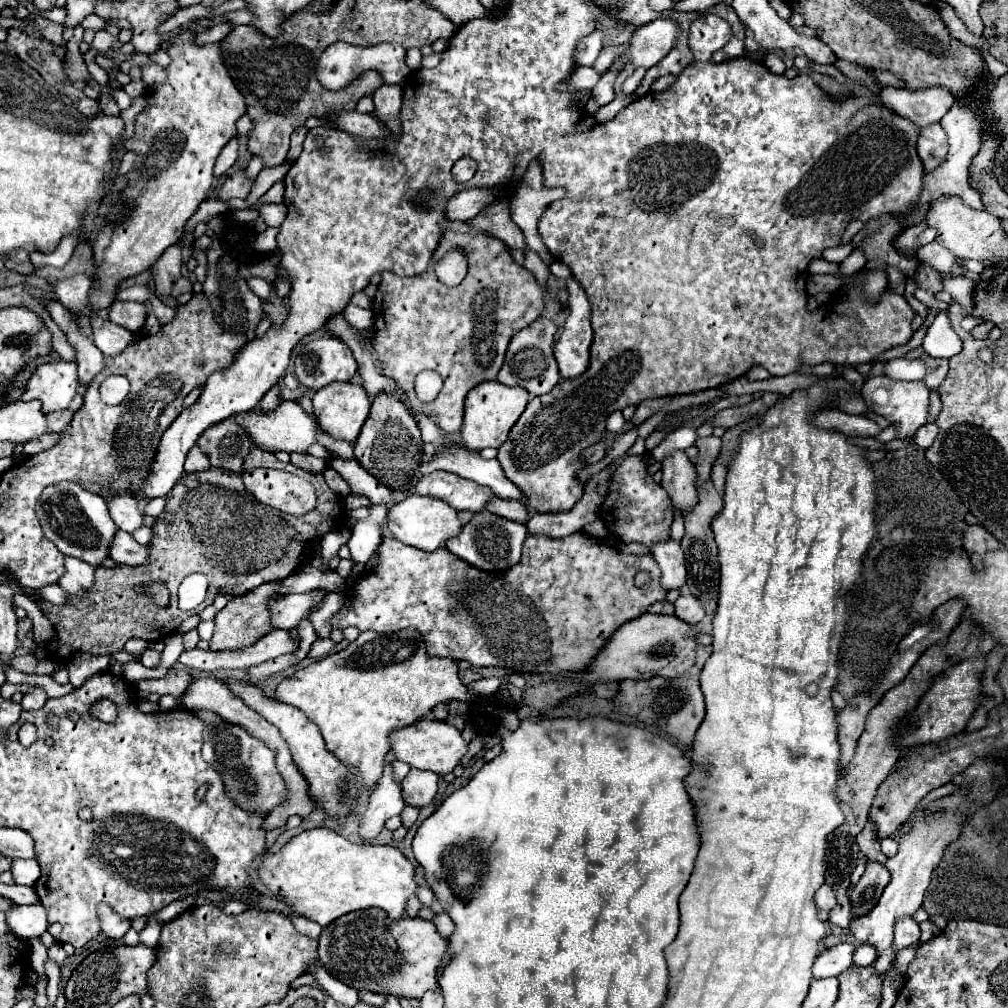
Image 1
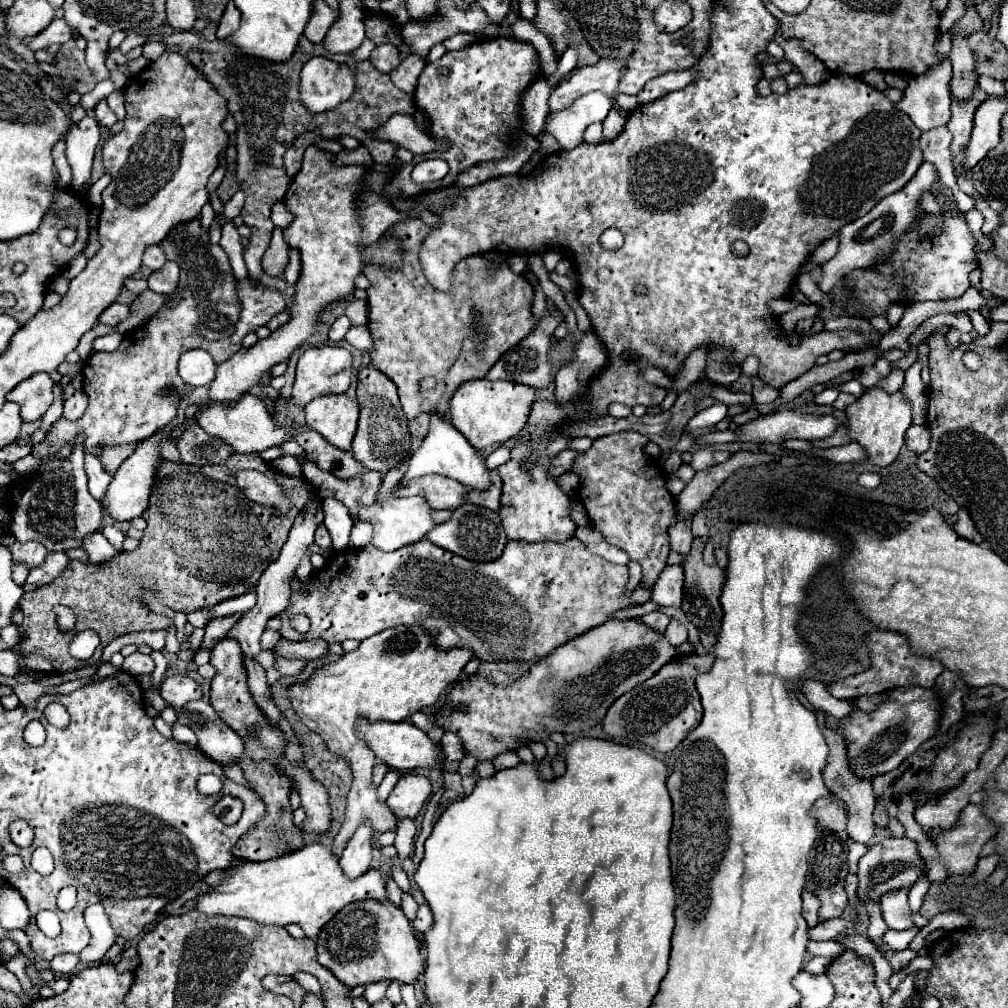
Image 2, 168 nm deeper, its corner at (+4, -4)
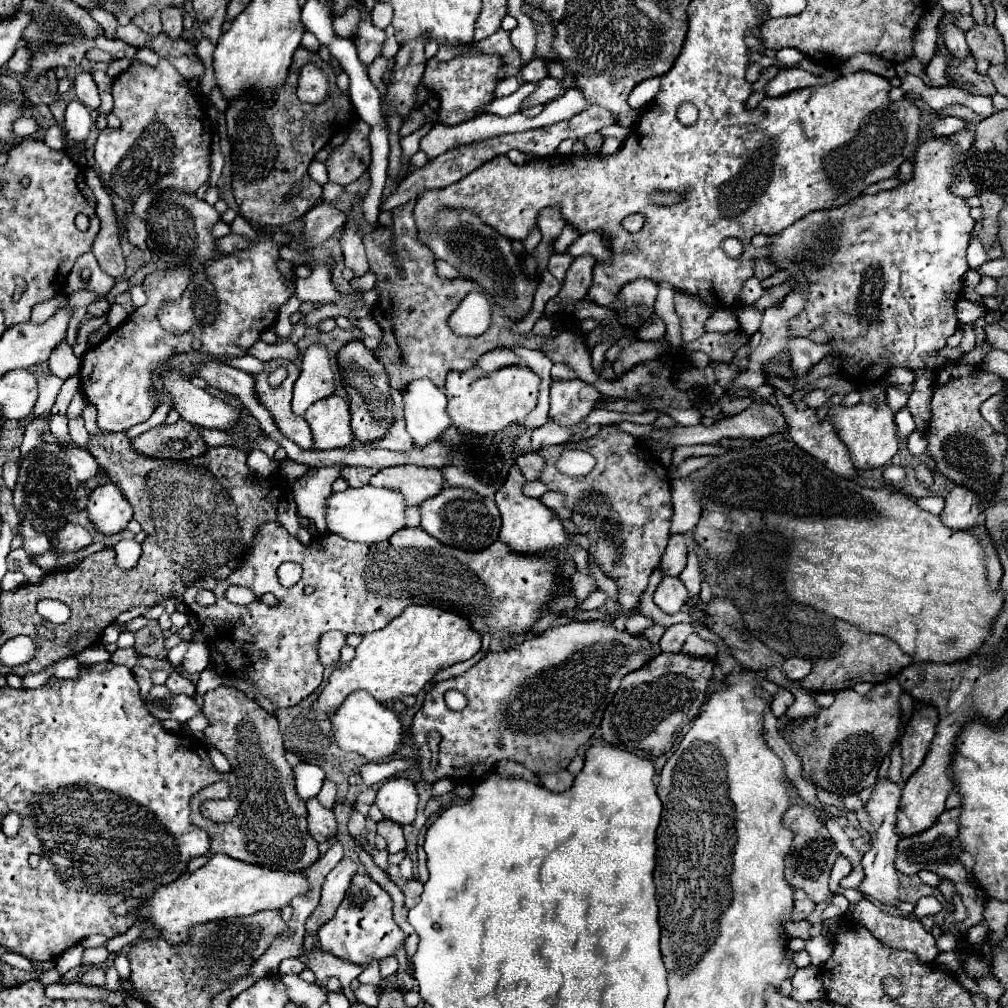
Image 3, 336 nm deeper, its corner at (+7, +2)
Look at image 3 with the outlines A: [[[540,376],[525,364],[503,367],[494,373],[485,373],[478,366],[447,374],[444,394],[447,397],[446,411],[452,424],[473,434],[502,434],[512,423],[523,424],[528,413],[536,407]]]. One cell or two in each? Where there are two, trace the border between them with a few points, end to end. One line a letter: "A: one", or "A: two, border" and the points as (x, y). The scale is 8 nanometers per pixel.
A: one

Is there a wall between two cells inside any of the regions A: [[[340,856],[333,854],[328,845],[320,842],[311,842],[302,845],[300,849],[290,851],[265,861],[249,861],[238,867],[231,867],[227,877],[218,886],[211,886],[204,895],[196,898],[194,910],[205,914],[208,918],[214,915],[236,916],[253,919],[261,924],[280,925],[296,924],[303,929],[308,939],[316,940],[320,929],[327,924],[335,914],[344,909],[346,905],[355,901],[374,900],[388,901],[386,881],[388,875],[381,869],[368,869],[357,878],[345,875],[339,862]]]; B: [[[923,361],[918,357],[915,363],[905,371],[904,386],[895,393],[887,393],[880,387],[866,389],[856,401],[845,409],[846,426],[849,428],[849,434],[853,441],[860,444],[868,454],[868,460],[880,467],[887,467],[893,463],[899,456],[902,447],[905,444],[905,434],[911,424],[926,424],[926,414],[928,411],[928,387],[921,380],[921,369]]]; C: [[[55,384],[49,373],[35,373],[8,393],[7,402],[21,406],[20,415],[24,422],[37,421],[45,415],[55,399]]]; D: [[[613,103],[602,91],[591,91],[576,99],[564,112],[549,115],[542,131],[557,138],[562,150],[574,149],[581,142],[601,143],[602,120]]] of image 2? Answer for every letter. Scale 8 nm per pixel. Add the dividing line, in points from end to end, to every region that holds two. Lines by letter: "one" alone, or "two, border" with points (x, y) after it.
A: one
B: two, border (903, 387), (903, 391), (911, 403), (912, 423)
C: one
D: two, border (601, 122), (593, 122), (584, 130), (582, 133), (584, 141)

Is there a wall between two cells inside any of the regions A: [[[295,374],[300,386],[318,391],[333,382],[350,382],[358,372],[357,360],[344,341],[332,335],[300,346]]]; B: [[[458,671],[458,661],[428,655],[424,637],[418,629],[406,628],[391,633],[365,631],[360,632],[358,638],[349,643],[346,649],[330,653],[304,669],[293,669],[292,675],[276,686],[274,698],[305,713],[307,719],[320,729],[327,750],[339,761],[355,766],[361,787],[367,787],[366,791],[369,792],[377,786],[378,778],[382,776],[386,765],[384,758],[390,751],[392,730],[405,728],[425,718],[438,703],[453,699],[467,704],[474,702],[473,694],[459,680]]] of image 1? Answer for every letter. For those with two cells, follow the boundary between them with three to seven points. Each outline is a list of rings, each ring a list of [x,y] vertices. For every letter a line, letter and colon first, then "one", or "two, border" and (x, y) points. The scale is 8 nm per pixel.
A: one
B: one

